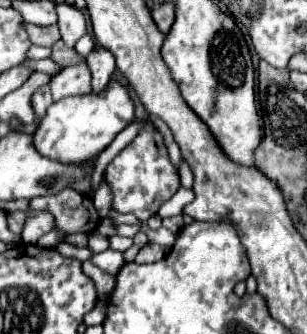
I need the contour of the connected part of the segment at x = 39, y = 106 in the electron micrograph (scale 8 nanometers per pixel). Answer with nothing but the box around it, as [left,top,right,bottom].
[31,85,53,127]

